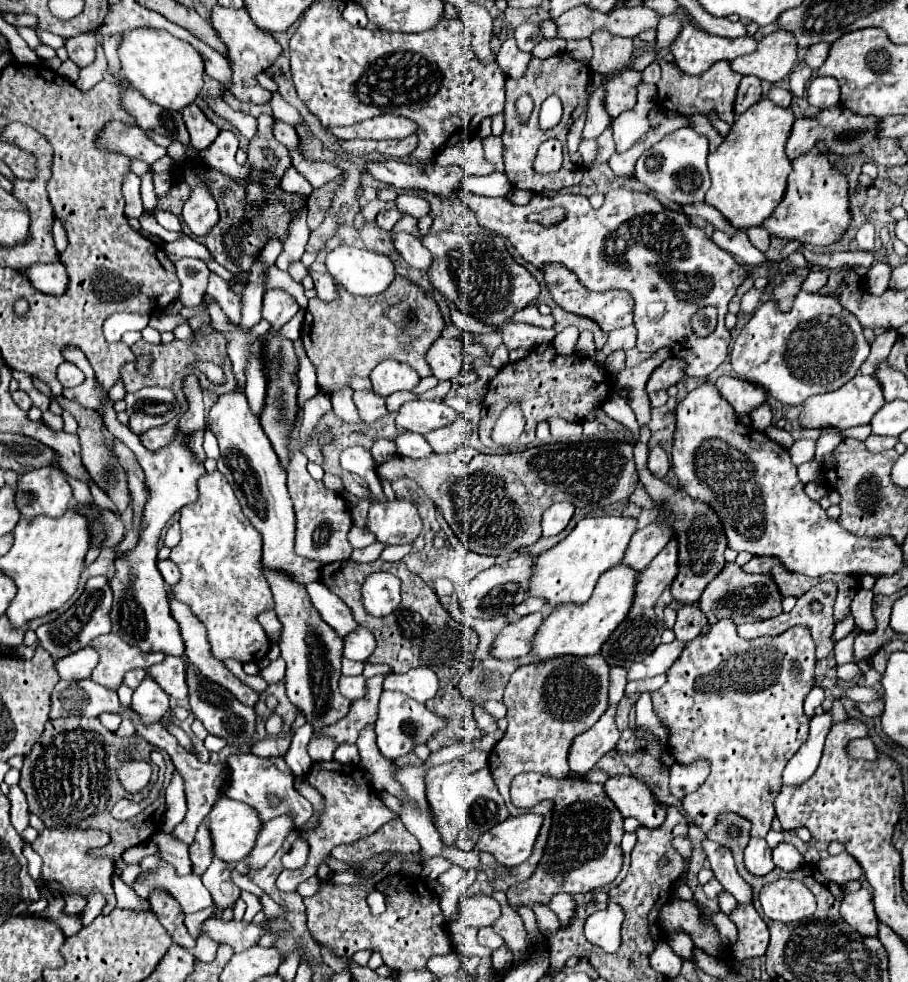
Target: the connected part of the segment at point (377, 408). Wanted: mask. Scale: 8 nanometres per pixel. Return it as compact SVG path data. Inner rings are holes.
M355 391L353 401L355 401L355 405L359 409L359 415L365 423L373 423L373 421L377 421L377 419L381 419L389 413L387 405L385 405L385 399L377 397L371 391Z

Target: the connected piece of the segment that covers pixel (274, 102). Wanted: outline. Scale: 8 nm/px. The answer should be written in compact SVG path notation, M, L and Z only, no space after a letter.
M279 93L273 95L273 99L271 99L271 107L273 107L273 115L275 115L275 119L279 119L279 121L285 121L285 123L291 123L291 125L297 125L297 123L303 121L303 117L301 117L289 103L285 103L283 97L281 97Z

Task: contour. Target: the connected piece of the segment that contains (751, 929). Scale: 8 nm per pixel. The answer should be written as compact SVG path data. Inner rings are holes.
M753 903L739 905L731 913L731 921L739 929L737 945L731 947L733 957L743 961L747 957L765 955L765 949L767 949L767 943L769 943L769 933L767 933L765 921L759 917L759 913L753 907Z

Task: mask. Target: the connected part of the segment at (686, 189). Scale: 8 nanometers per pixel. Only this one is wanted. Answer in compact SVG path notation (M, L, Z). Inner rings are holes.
M681 127L671 135L663 137L663 141L655 143L651 149L643 151L643 155L637 159L635 179L641 181L649 191L663 195L679 205L703 201L711 185L711 177L707 171L707 153L707 137L693 131L691 127Z

